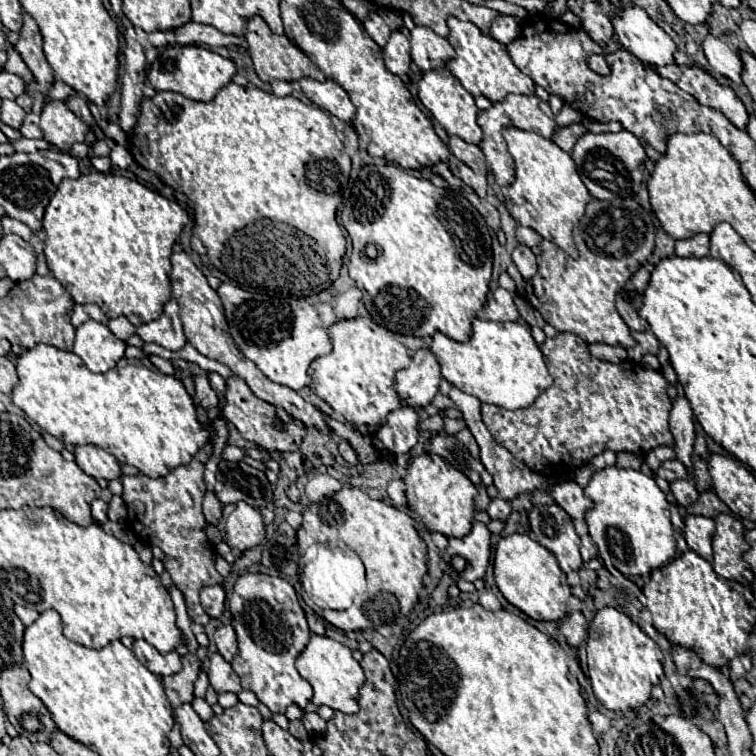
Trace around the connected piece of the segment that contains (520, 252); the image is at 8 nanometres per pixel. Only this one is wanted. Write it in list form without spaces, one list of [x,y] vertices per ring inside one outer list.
[[[518,245],[518,247],[514,249],[512,261],[516,263],[520,275],[522,275],[526,281],[532,279],[532,277],[536,275],[536,271],[538,271],[538,269],[536,269],[536,257],[534,257],[534,253],[532,253],[526,245]]]

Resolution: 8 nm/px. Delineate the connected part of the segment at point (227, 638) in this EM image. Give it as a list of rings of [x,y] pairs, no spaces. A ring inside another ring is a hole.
[[[222,625],[220,629],[216,629],[214,641],[216,641],[218,653],[226,661],[232,661],[238,655],[238,639],[236,639],[236,633],[234,633],[232,625]]]

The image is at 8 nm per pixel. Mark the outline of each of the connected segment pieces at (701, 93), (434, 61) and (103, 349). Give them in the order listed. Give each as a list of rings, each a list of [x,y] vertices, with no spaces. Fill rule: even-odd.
[[[642,63],[642,65],[646,69],[656,71],[660,77],[676,83],[682,91],[696,97],[700,105],[720,111],[738,129],[746,129],[748,113],[746,113],[744,103],[736,97],[736,93],[730,87],[714,81],[712,75],[704,73],[698,67],[690,67],[690,65],[688,67],[680,67],[680,65],[656,67],[656,65],[648,65],[648,63]]]
[[[416,25],[410,31],[410,45],[412,45],[412,61],[422,69],[422,71],[430,71],[430,69],[440,69],[446,65],[446,61],[450,57],[454,57],[454,49],[452,45],[436,35],[432,29],[428,27],[420,27]]]
[[[86,321],[76,329],[74,353],[94,373],[106,373],[124,357],[126,343],[116,339],[112,331],[96,321]]]

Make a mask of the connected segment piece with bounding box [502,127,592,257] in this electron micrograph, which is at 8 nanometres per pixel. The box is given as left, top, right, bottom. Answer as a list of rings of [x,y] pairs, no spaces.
[[[504,127],[502,131],[506,143],[508,143],[508,151],[514,157],[514,175],[516,179],[508,185],[508,197],[510,201],[506,201],[506,209],[510,211],[510,215],[524,227],[534,229],[538,235],[542,235],[544,239],[556,243],[560,249],[564,249],[570,257],[578,257],[574,239],[572,239],[572,229],[574,225],[582,219],[582,213],[586,211],[588,201],[592,199],[592,195],[588,193],[586,185],[582,183],[576,165],[572,161],[572,157],[568,153],[564,153],[554,141],[540,137],[534,131],[522,131],[516,127]]]

